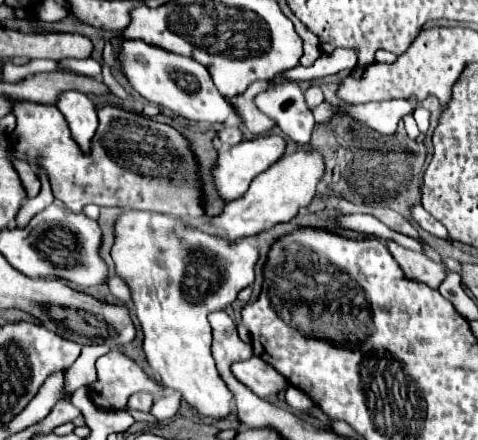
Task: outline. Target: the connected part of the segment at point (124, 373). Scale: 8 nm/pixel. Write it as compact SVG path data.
M109 350L107 354L101 356L96 361L97 369L97 381L91 382L87 386L89 390L89 398L91 402L97 406L97 408L104 408L107 410L120 410L125 406L127 398L133 394L133 392L139 392L139 390L147 390L151 394L161 394L163 386L157 386L131 358L127 358L123 352L119 350Z

